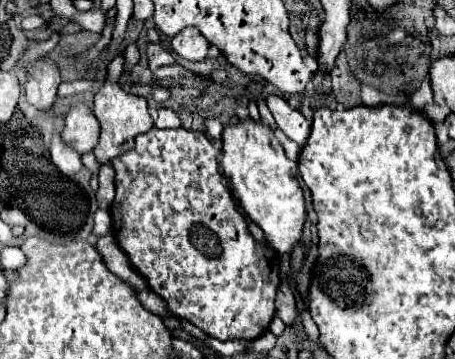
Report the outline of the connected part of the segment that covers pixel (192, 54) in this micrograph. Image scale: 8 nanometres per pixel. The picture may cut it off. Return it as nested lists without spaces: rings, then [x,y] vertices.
[[[185,27],[183,31],[179,31],[171,39],[171,45],[177,55],[191,59],[191,61],[205,59],[207,49],[209,49],[209,41],[201,35],[201,31],[197,31],[197,27]]]

